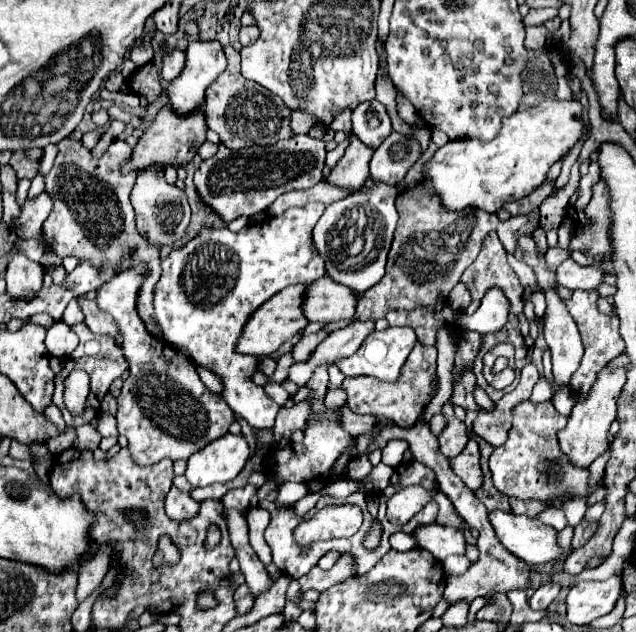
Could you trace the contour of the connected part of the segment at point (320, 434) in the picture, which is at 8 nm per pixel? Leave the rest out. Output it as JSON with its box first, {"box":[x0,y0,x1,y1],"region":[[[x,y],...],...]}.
{"box":[271,366,353,482],"region":[[[319,366],[305,386],[311,392],[311,396],[307,400],[311,404],[311,416],[317,418],[317,424],[303,430],[305,438],[303,438],[301,444],[289,444],[289,448],[273,452],[273,456],[271,456],[271,470],[275,472],[277,480],[283,480],[283,482],[287,482],[287,480],[293,480],[293,482],[321,480],[321,482],[325,482],[329,478],[335,462],[341,458],[341,454],[345,452],[345,448],[351,444],[353,439],[352,436],[349,436],[349,432],[345,432],[337,423],[337,418],[340,417],[340,409],[329,409],[323,402],[327,390],[329,390],[327,368]]]}

